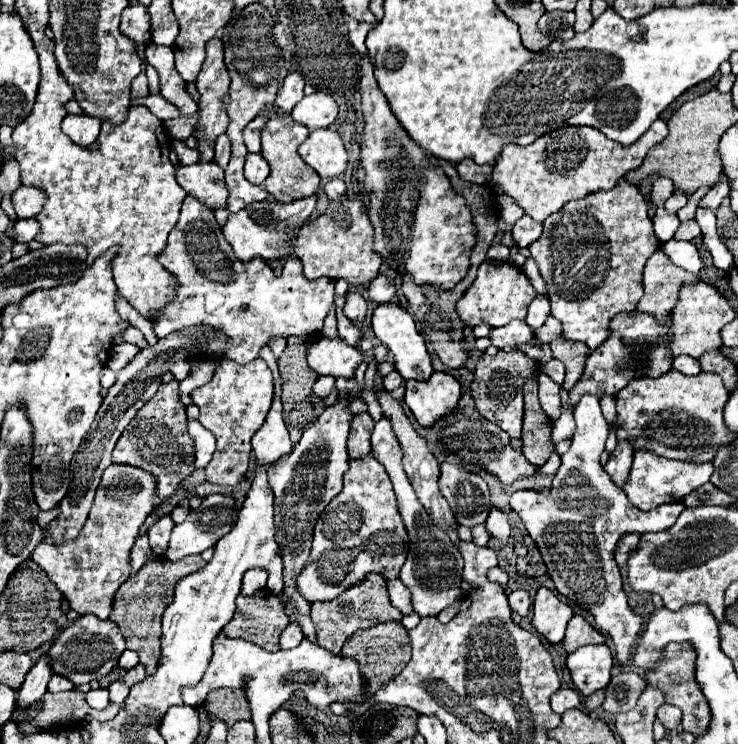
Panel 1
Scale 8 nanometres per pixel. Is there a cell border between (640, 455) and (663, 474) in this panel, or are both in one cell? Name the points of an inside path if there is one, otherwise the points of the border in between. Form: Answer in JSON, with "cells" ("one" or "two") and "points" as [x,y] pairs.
{"cells":"one","points":[[652,463]]}

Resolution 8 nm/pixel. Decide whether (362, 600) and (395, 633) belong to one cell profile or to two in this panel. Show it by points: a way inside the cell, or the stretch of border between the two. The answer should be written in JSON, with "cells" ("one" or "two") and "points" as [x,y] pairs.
{"cells":"two","points":[[340,655],[345,642],[355,632],[374,628],[377,624],[382,624],[383,622],[401,621]]}

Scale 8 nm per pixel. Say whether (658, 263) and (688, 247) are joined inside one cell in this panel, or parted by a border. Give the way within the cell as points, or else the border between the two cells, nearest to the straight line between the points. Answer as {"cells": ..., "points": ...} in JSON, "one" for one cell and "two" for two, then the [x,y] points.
{"cells":"two","points":[[662,248],[662,251],[669,256],[675,266],[687,270],[687,272],[692,272],[694,275],[699,275]]}

